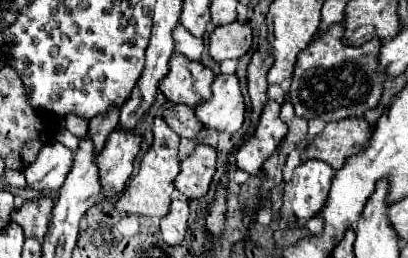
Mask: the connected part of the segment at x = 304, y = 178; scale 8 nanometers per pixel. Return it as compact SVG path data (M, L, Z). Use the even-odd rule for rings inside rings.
M308 160L294 168L292 178L284 184L280 224L290 230L304 228L324 208L330 184L332 168L326 162Z

